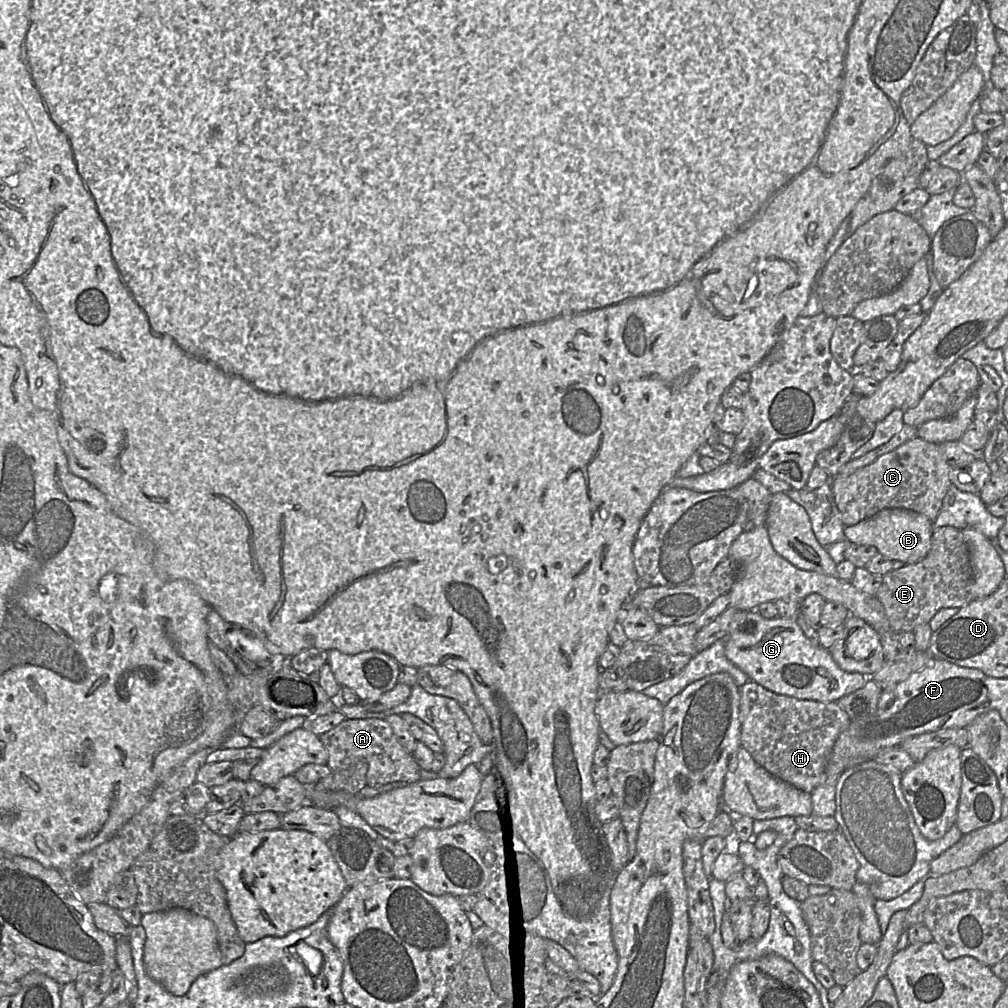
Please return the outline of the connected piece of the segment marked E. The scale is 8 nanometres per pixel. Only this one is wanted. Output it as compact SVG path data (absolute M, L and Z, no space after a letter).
M945 526L934 531L931 547L927 555L917 563L905 564L897 570L885 574L875 597L883 605L885 614L890 622L892 631L914 631L922 624L927 624L942 608L960 609L974 600L972 596L973 571L970 563L968 548L964 542L961 530Z

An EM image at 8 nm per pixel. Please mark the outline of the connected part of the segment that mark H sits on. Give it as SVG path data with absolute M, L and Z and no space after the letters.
M754 681L739 687L740 745L776 778L811 793L825 780L827 758L851 719L836 702L800 700L776 694Z

